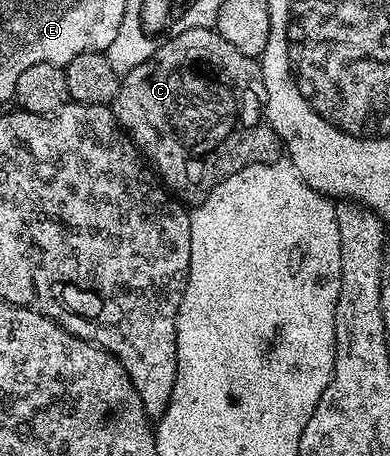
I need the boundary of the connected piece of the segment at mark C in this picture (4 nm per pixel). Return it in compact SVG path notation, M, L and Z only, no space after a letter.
M195 27L171 36L145 64L122 75L117 96L109 105L127 137L157 171L162 185L184 203L198 204L217 183L233 176L233 172L241 172L241 168L253 164L278 162L285 151L277 132L267 123L261 105L265 98L262 65L237 52L237 48L213 28Z

